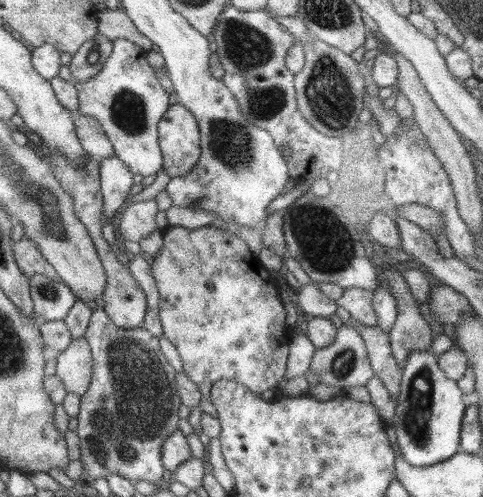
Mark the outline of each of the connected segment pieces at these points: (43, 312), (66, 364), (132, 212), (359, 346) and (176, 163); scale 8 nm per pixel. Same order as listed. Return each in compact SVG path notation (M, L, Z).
M43 274L31 276L29 291L33 300L33 314L42 321L64 320L77 301L68 285Z
M85 337L74 338L70 346L57 357L56 376L63 382L66 392L82 396L92 380L93 358Z
M155 199L129 205L120 220L119 229L122 238L134 242L140 242L146 238L154 229L158 228L155 221L158 212Z
M345 324L337 330L330 346L315 350L310 370L319 376L318 381L320 383L331 387L341 387L342 390L349 386L365 386L370 378L375 378L373 368L367 357L364 339L354 327Z
M179 102L157 124L163 169L171 178L184 176L200 158L200 131L194 115Z

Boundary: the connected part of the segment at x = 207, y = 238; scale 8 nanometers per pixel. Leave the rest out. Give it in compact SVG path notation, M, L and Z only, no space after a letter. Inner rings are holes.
M212 225L194 230L168 226L164 230L163 239L163 247L151 265L159 292L159 317L163 336L177 348L183 371L201 392L199 410L217 416L210 393L212 385L222 379L239 382L258 396L265 390L276 389L277 383L287 374L292 330L286 328L285 306L269 271L252 254L242 238L236 238Z

